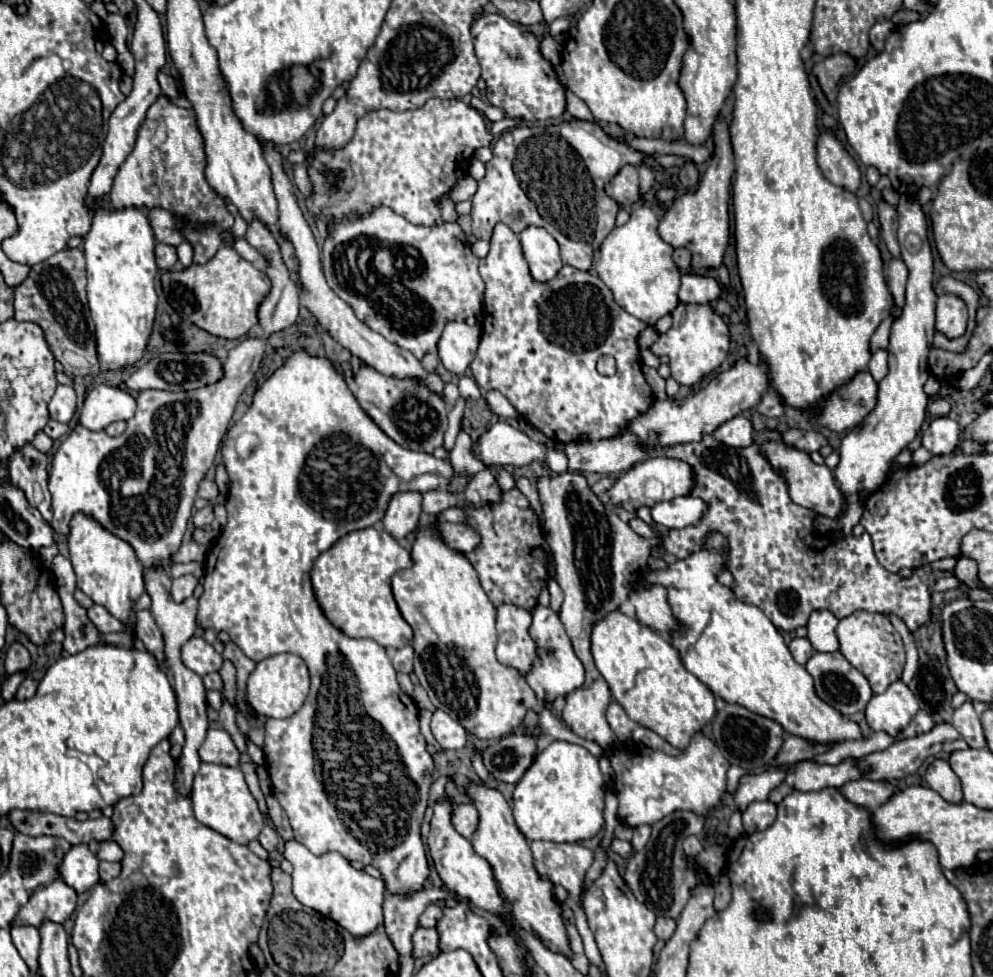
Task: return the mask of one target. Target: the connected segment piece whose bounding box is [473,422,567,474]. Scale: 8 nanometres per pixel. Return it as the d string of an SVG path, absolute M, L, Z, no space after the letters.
M495 422L493 426L489 426L475 442L473 446L475 450L475 458L481 460L485 466L493 466L493 464L501 464L501 466L525 466L525 464L531 464L533 460L541 460L545 462L555 474L561 474L567 470L567 458L565 458L565 452L563 452L563 444L557 444L553 448L549 446L543 446L543 444L537 444L535 440L531 440L527 434L523 434L521 430L513 428L511 424L507 422Z

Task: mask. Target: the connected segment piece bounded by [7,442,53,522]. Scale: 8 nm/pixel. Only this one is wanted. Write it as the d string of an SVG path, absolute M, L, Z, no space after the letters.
M31 442L17 448L7 462L13 484L19 486L29 498L29 504L37 508L47 522L51 522L53 512L51 494L47 490L47 464L49 456L37 450Z

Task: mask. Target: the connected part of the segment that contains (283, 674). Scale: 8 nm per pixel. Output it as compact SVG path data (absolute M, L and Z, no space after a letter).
M275 654L257 662L247 680L247 698L255 712L267 718L289 718L295 714L309 694L309 672L297 654Z

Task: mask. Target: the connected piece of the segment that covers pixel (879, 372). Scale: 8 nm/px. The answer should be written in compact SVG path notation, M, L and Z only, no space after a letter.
M877 350L869 360L869 372L877 382L881 382L887 374L887 350Z

